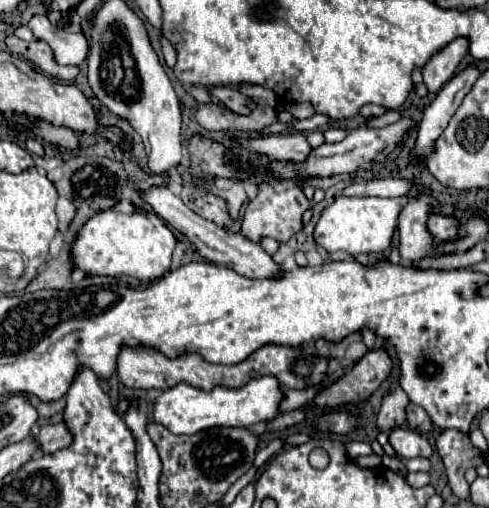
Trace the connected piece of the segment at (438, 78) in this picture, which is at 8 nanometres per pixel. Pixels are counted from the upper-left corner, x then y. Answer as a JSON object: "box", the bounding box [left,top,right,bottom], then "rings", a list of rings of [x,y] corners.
{"box":[422,39,468,93],"rings":[[[456,39],[428,61],[428,65],[422,69],[422,75],[424,85],[428,87],[430,93],[438,93],[444,87],[444,83],[452,79],[456,67],[460,65],[466,53],[468,53],[468,41]]]}

